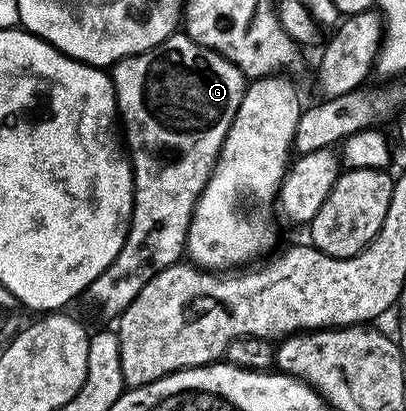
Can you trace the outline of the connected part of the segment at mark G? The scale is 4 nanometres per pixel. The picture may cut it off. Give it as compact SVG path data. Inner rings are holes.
M186 32L170 34L161 44L122 58L110 67L109 73L111 83L115 85L117 118L131 159L129 180L135 186L135 199L121 252L117 252L113 264L109 264L109 268L105 268L105 272L101 272L101 276L87 287L85 294L99 305L105 317L115 320L125 312L125 308L129 308L129 304L133 304L133 300L137 300L137 292L141 292L157 272L174 266L184 257L191 213L219 158L225 136L233 124L233 116L237 116L237 108L241 108L245 79L237 64L197 44Z

